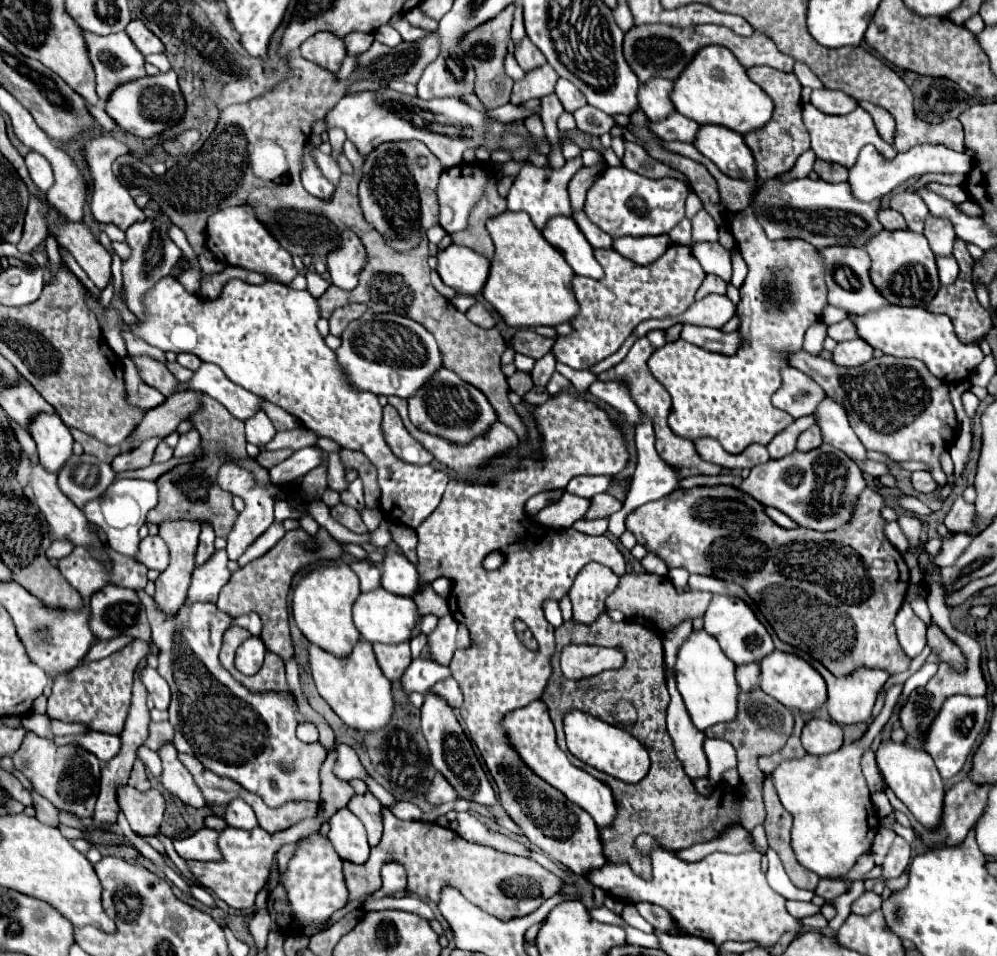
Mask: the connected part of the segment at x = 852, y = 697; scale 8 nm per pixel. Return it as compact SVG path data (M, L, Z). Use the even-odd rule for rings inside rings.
M802 653L804 659L808 659L816 669L818 673L824 677L826 685L828 685L828 701L826 701L826 709L830 713L830 717L840 723L840 725L852 725L852 723L864 723L870 719L872 715L872 709L874 709L874 703L876 703L876 691L888 681L888 671L880 671L880 669L866 669L866 667L858 667L856 671L848 673L848 675L832 675L820 661L812 659L810 655Z

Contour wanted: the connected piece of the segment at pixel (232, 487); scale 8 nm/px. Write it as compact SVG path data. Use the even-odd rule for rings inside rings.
M222 463L222 465L220 465L218 485L220 485L224 491L242 497L242 501L244 501L244 505L246 505L244 511L238 515L238 519L236 519L232 531L230 531L228 537L226 537L226 541L228 541L228 545L226 545L228 559L236 561L236 559L246 551L246 547L248 547L250 543L254 543L254 541L270 527L270 523L274 521L274 503L280 501L280 499L286 499L288 487L284 487L284 485L272 485L272 483L262 485L262 483L258 483L258 481L254 479L254 475L252 475L250 471L246 471L244 467L238 467L236 463Z

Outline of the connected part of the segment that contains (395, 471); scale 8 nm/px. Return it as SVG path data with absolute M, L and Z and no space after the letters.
M164 277L156 283L154 289L148 291L148 295L144 297L144 305L146 321L130 327L132 333L136 333L140 339L162 349L164 353L192 353L200 361L218 365L232 383L282 407L318 437L328 437L336 441L340 449L364 453L378 469L380 509L386 521L402 523L416 529L438 507L450 475L446 471L432 469L432 465L420 467L404 463L390 451L382 433L382 405L378 403L378 397L372 393L356 393L348 387L348 379L344 379L344 371L340 369L334 351L326 347L322 335L316 329L316 321L320 319L318 301L308 291L292 291L272 281L250 285L240 279L232 279L222 287L222 293L216 299L202 299L190 295L176 279Z

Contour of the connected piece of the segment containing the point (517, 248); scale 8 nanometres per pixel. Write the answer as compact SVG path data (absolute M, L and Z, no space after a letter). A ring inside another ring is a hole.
M504 211L496 217L490 217L486 221L486 229L494 241L494 257L490 261L490 275L488 283L484 285L482 297L502 315L502 319L512 327L538 327L538 325L558 325L566 323L578 313L578 303L572 293L572 277L574 271L568 267L568 263L562 259L562 255L542 237L542 233L534 227L528 213L510 213Z

